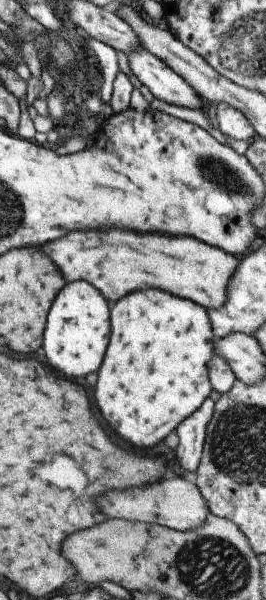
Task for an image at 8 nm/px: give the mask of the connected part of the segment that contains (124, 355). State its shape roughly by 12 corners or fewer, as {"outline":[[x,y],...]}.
{"outline":[[116,300],[94,401],[164,441],[212,392],[206,308]]}

